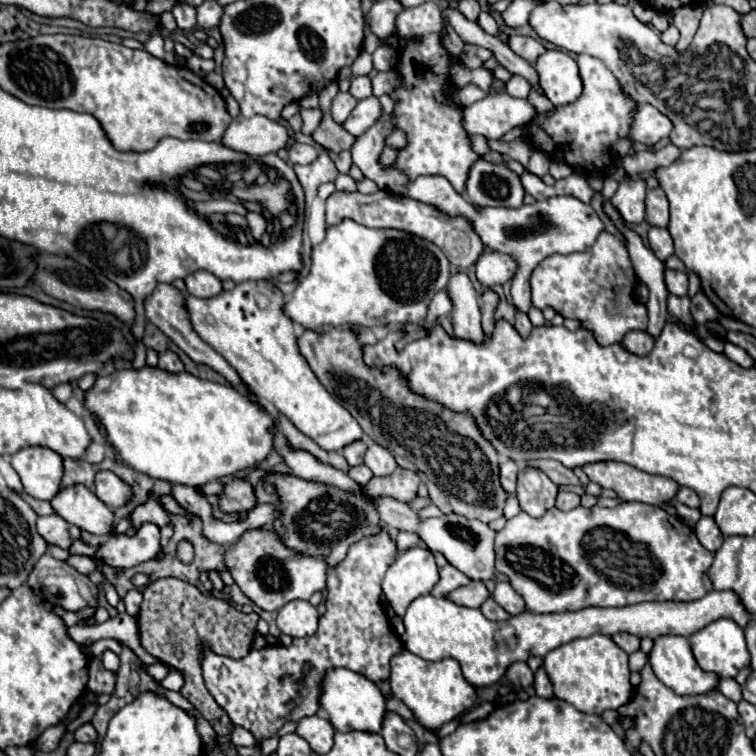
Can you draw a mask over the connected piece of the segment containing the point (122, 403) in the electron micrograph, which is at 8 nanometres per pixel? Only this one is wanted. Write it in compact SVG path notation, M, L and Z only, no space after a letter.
M150 367L140 371L114 371L108 377L96 379L94 387L86 393L84 407L88 413L100 419L100 423L106 427L108 441L118 449L120 457L132 469L146 473L152 479L164 479L190 487L204 487L208 481L256 467L272 453L272 429L278 429L278 419L262 405L252 401L246 393L240 393L230 385L204 381L186 371L178 375Z

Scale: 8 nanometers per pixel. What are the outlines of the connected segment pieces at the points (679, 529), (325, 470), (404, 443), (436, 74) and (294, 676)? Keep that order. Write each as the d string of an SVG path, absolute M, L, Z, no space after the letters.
M622 503L614 509L598 505L590 509L576 507L566 513L554 507L542 519L520 513L508 519L506 527L496 535L496 569L510 579L510 585L524 597L532 613L566 613L584 607L620 607L644 601L696 601L712 591L712 579L708 577L712 561L714 555L700 545L688 525L680 519L674 519L672 525L664 509L644 503Z
M282 433L274 435L274 445L276 445L276 451L280 451L280 455L284 457L286 465L292 469L294 475L298 475L302 479L314 479L314 481L320 481L320 483L336 485L336 487L342 487L342 489L352 489L352 491L358 489L358 485L346 473L342 473L342 471L338 471L330 465L320 463L318 459L314 459L306 451L292 451L286 445L286 439L284 439Z
M326 327L322 333L304 331L298 347L326 391L356 417L360 429L372 441L394 455L400 467L414 471L422 479L432 503L442 513L458 513L484 523L502 517L508 495L498 479L498 453L494 445L476 429L476 421L468 413L452 413L452 409L444 409L438 401L416 397L404 385L404 377L396 369L388 369L388 365L384 369L364 365L360 347L368 335L374 335L368 327L360 327L358 333Z
M422 3L412 9L404 9L396 21L396 35L412 39L404 49L400 49L400 63L396 73L402 77L402 87L392 91L396 99L398 127L408 135L408 147L400 149L398 161L394 163L410 179L418 175L442 175L446 177L458 193L464 193L464 181L470 165L478 159L472 151L468 133L460 125L460 107L448 97L452 83L448 79L450 55L440 43L442 19L440 7L436 3Z
M384 525L380 535L358 541L346 559L328 573L326 613L312 637L294 639L286 645L266 645L250 651L240 661L204 651L204 681L216 703L226 711L232 727L244 727L256 737L256 747L264 737L276 735L284 721L300 721L320 709L320 677L328 669L358 669L370 681L388 681L390 659L404 651L384 609L380 607L380 583L388 565L396 557L396 543Z

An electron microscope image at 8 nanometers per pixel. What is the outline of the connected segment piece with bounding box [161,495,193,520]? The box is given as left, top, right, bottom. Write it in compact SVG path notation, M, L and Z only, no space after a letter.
M163 495L161 497L161 504L163 509L169 514L179 514L186 517L188 520L192 520L193 515L183 509L175 499L170 495Z

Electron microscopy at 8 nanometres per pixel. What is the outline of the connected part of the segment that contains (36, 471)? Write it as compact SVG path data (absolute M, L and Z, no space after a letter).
M26 447L10 457L20 475L24 491L36 499L50 501L60 489L62 457L46 447Z

